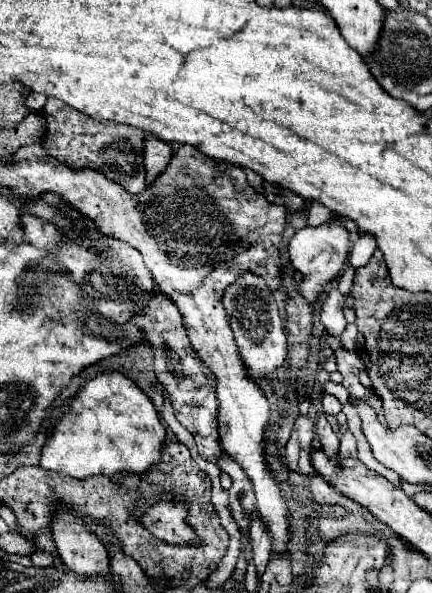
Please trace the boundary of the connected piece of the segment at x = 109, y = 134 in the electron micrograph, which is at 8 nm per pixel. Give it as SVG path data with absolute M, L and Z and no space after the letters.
M48 98L44 106L44 118L46 118L46 138L44 148L46 152L56 158L58 162L64 162L70 168L94 168L106 178L118 182L124 186L130 194L138 194L146 188L146 170L144 170L144 130L136 130L132 126L116 124L116 122L104 122L98 118L88 118L86 114L80 114L78 110L72 110L70 106L64 106L64 102L56 102L54 98Z

